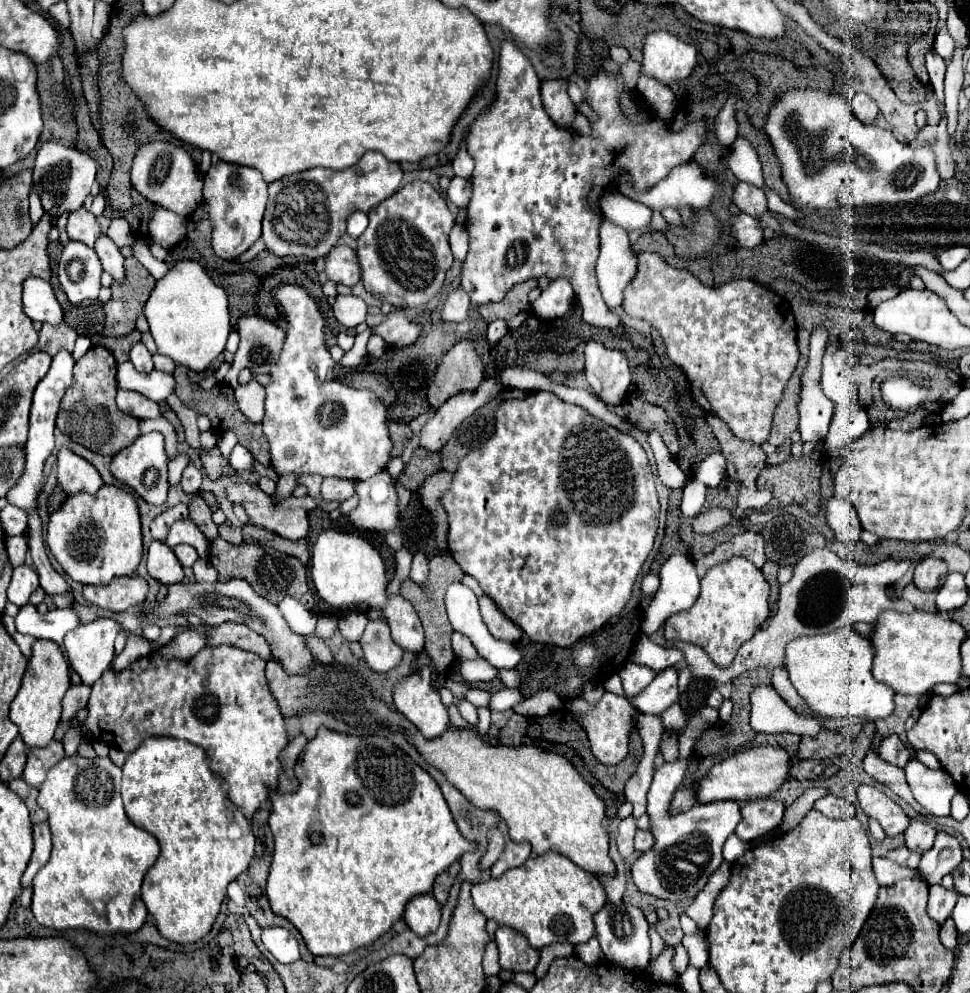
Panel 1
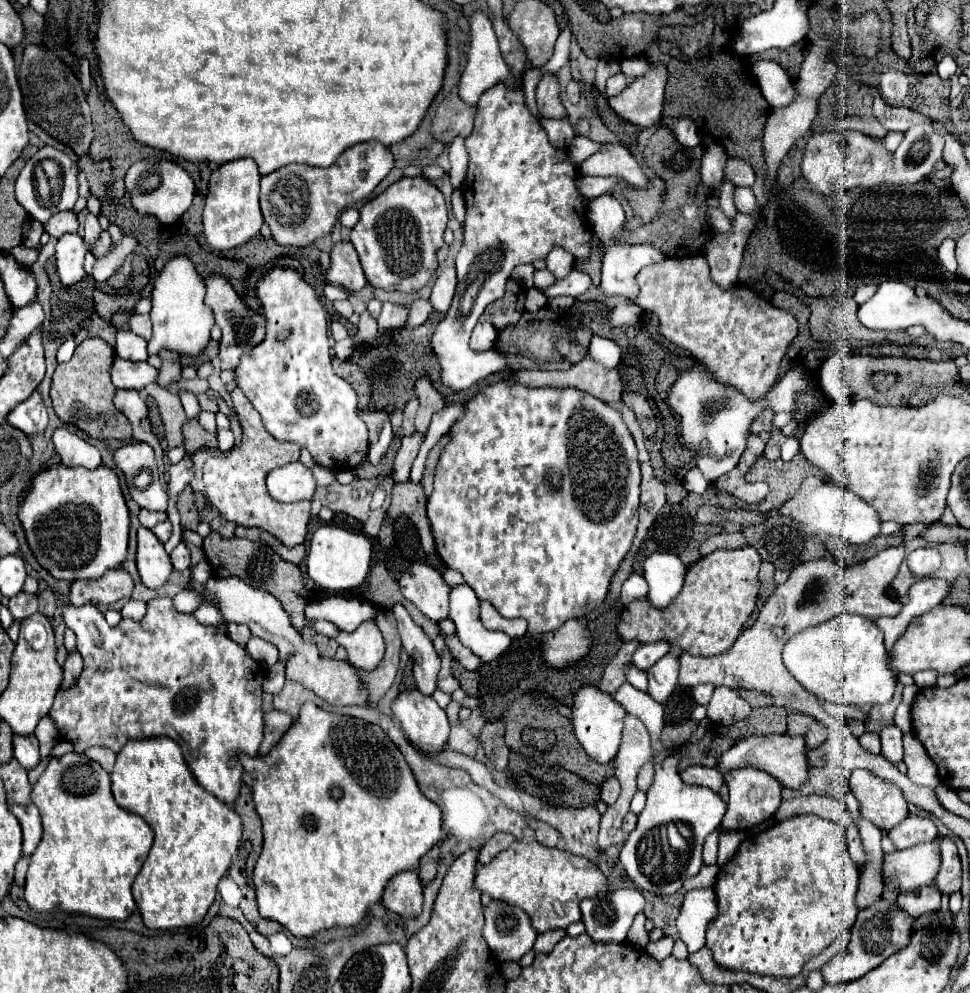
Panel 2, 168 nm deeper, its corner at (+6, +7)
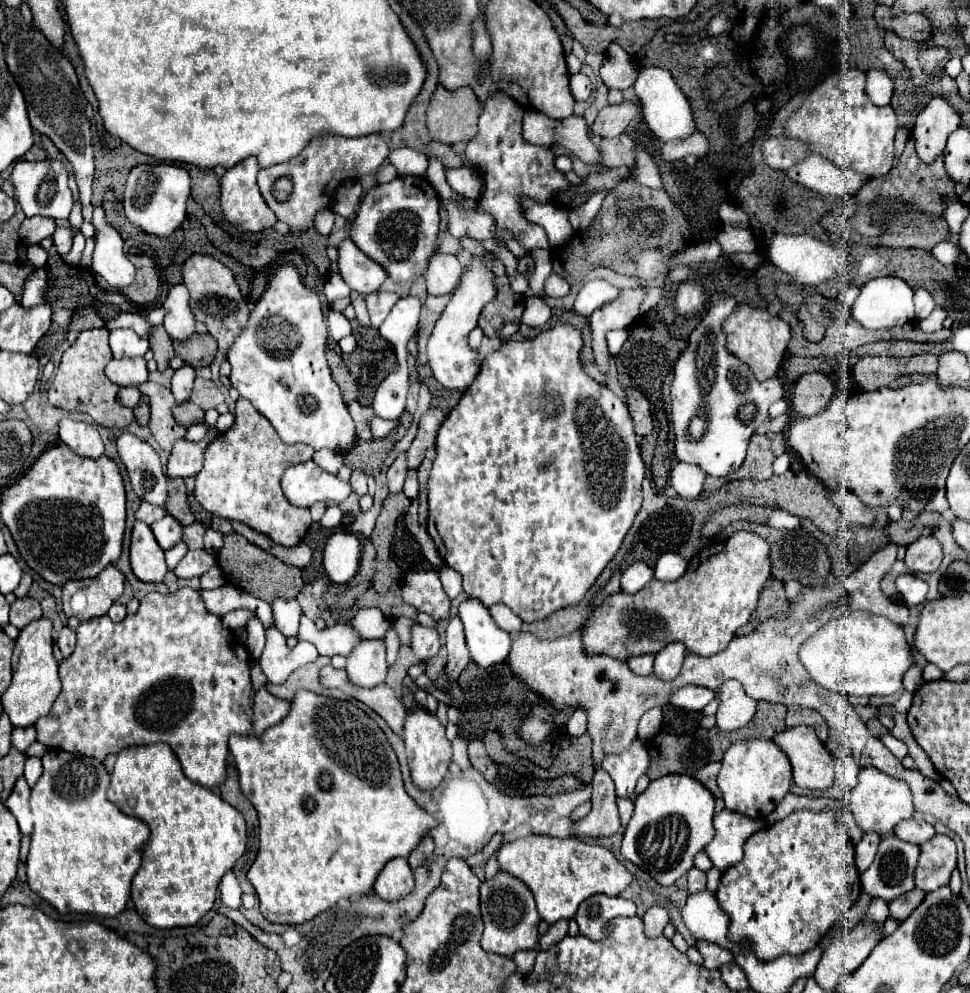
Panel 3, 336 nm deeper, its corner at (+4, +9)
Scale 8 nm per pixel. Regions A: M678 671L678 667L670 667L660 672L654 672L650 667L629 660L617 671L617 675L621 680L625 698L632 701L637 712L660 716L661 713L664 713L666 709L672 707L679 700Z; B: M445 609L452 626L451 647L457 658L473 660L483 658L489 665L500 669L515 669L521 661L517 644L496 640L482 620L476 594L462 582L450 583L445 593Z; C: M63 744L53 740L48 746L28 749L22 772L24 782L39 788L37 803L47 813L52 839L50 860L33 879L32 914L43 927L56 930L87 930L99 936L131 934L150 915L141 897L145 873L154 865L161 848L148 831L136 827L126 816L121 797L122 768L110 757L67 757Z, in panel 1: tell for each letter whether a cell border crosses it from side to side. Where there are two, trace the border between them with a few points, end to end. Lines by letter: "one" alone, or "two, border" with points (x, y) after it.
A: two, border (655, 672), (650, 682), (632, 700)
B: two, border (453, 632), (457, 631), (463, 634), (481, 657)
C: two, border (66, 757), (64, 756), (46, 774), (39, 787)

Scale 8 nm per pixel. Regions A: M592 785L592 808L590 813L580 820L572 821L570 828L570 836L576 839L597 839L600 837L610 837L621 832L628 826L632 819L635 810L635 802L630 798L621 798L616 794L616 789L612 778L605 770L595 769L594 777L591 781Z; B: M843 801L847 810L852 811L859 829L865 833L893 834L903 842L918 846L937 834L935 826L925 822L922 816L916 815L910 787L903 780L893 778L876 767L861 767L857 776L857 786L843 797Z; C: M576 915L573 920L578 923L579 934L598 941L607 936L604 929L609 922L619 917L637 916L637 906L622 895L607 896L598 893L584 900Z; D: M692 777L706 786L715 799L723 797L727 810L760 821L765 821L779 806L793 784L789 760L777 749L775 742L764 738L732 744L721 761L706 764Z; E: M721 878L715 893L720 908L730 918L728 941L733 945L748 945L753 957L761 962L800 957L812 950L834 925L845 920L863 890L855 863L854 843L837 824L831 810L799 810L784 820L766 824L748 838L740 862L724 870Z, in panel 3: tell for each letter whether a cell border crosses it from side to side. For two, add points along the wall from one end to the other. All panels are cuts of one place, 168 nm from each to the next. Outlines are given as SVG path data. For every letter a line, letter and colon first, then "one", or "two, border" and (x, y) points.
A: two, border (619, 797), (616, 800), (616, 804), (622, 828)
B: two, border (916, 815), (903, 819), (893, 829), (893, 833)
C: one
D: two, border (721, 761), (716, 782), (722, 796)
E: one

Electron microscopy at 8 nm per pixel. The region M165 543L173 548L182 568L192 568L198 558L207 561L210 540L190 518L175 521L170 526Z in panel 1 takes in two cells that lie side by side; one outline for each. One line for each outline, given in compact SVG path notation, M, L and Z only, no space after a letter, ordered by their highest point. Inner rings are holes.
M190 518L179 519L170 526L170 531L166 538L166 544L171 548L176 545L192 545L197 551L197 555L202 561L207 561L209 555L210 540L205 537L200 528L195 525Z
M180 544L173 548L174 554L182 564L182 568L192 568L195 561L198 560L196 549L192 545Z

